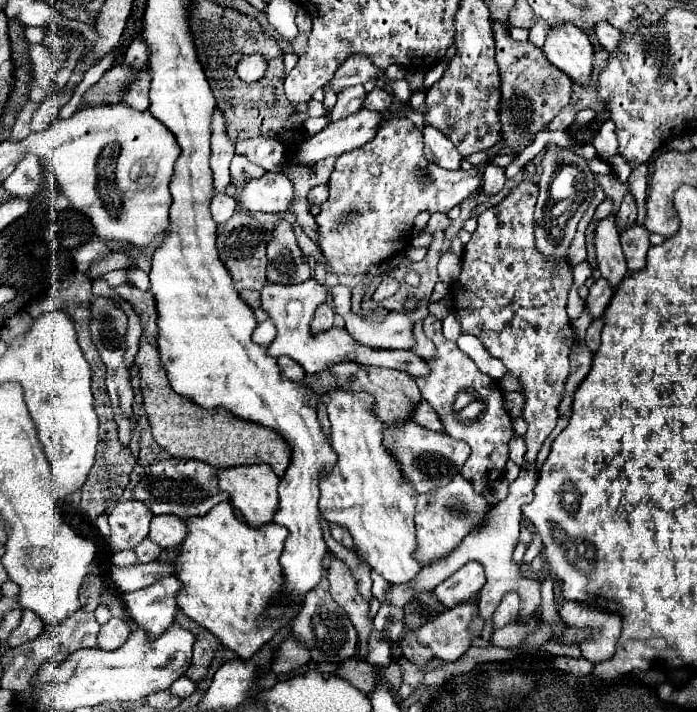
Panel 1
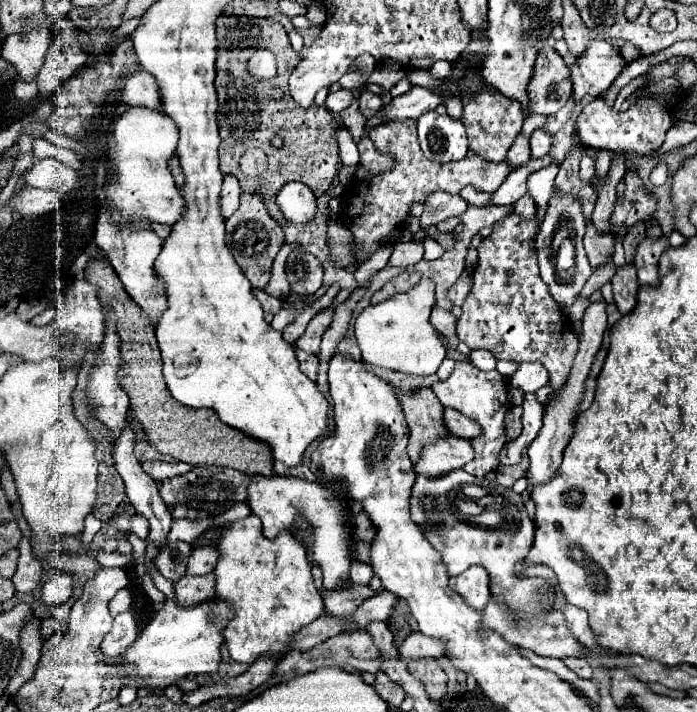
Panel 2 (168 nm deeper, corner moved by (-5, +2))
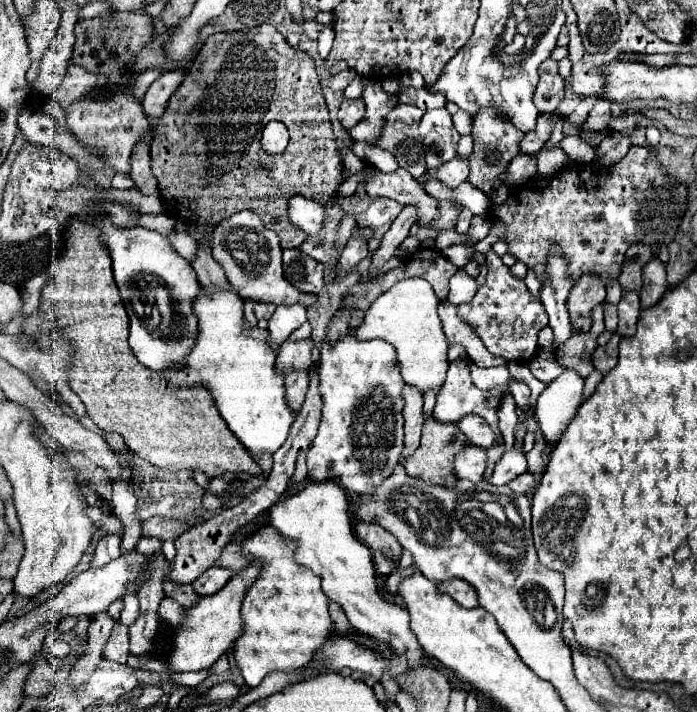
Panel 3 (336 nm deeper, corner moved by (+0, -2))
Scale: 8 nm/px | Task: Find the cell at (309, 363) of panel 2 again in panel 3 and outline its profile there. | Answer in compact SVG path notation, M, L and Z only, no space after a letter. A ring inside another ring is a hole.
M287 371L285 375L287 375L285 389L287 389L289 405L293 405L293 409L299 411L309 389L309 371Z

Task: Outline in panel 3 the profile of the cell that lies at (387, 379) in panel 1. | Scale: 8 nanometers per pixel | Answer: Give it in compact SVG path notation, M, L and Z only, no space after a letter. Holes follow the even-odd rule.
M429 415L423 425L419 447L415 449L413 455L401 459L401 465L413 477L421 477L421 479L437 483L437 485L453 485L453 481L457 477L451 469L451 461L453 461L455 453L459 453L461 449L465 449L469 445L469 441L465 441L465 435L461 435L461 439L455 439L455 435L457 435L457 427L453 423L443 423L443 421L437 421L435 417Z

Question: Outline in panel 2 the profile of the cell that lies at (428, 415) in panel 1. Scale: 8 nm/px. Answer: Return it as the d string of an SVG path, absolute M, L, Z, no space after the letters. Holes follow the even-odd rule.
M446 409L444 411L444 423L452 431L452 435L462 437L462 439L474 439L482 433L482 427L474 419L458 413L456 409Z

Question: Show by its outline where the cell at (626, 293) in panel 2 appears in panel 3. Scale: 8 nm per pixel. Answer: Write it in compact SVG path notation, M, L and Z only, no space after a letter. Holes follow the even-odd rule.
M623 291L623 297L617 305L619 309L619 327L617 333L623 335L633 335L637 321L639 321L639 293L637 291Z

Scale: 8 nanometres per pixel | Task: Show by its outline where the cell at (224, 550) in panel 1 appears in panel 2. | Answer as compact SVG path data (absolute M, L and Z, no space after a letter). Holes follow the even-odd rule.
M250 515L246 519L230 523L218 543L220 559L214 567L216 575L216 597L218 601L226 601L234 611L234 619L224 629L226 645L230 651L230 657L238 663L252 665L262 655L284 655L288 651L288 645L292 637L306 625L310 625L314 619L322 615L322 595L314 585L312 579L312 563L306 555L304 545L298 543L296 537L290 533L280 533L276 539L266 539L262 535L262 521L258 521L256 515Z

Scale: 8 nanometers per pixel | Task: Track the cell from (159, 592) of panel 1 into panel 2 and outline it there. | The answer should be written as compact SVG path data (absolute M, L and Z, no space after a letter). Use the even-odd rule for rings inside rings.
M214 573L202 577L184 575L182 581L176 583L176 597L182 607L196 605L214 595Z

